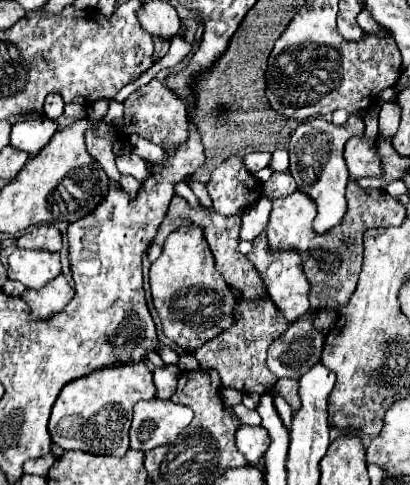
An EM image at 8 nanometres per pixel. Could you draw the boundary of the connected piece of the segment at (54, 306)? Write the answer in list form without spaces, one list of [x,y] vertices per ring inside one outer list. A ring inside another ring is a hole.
[[[59,274],[39,290],[27,288],[21,298],[29,304],[33,318],[47,318],[59,312],[69,302],[69,298],[73,298],[73,288],[67,284],[65,276]]]

